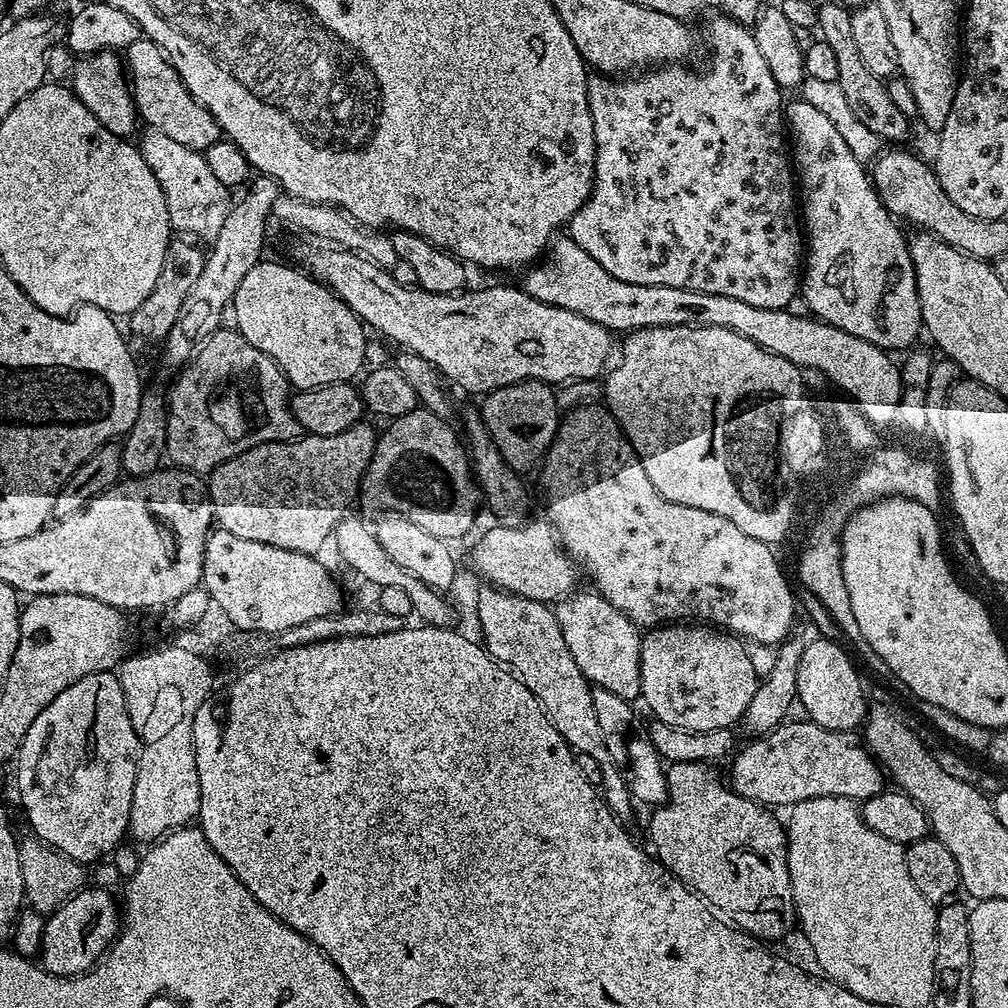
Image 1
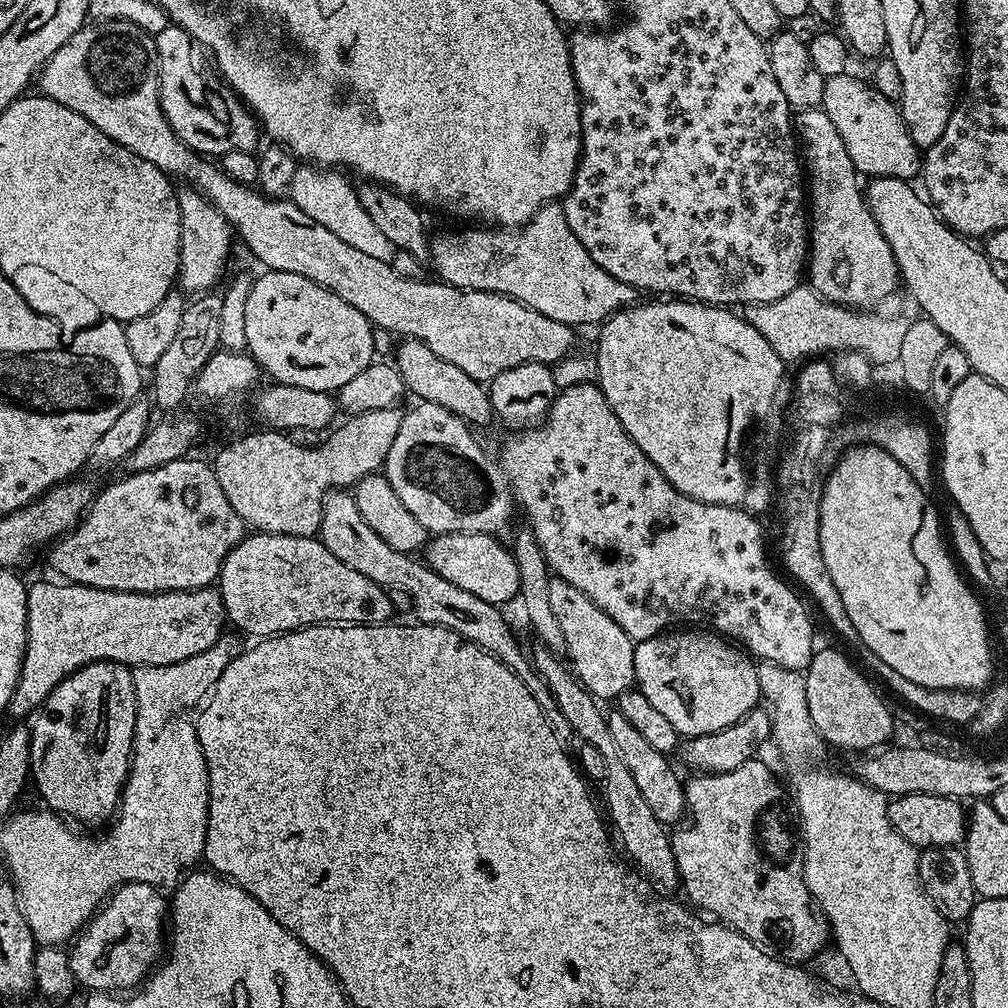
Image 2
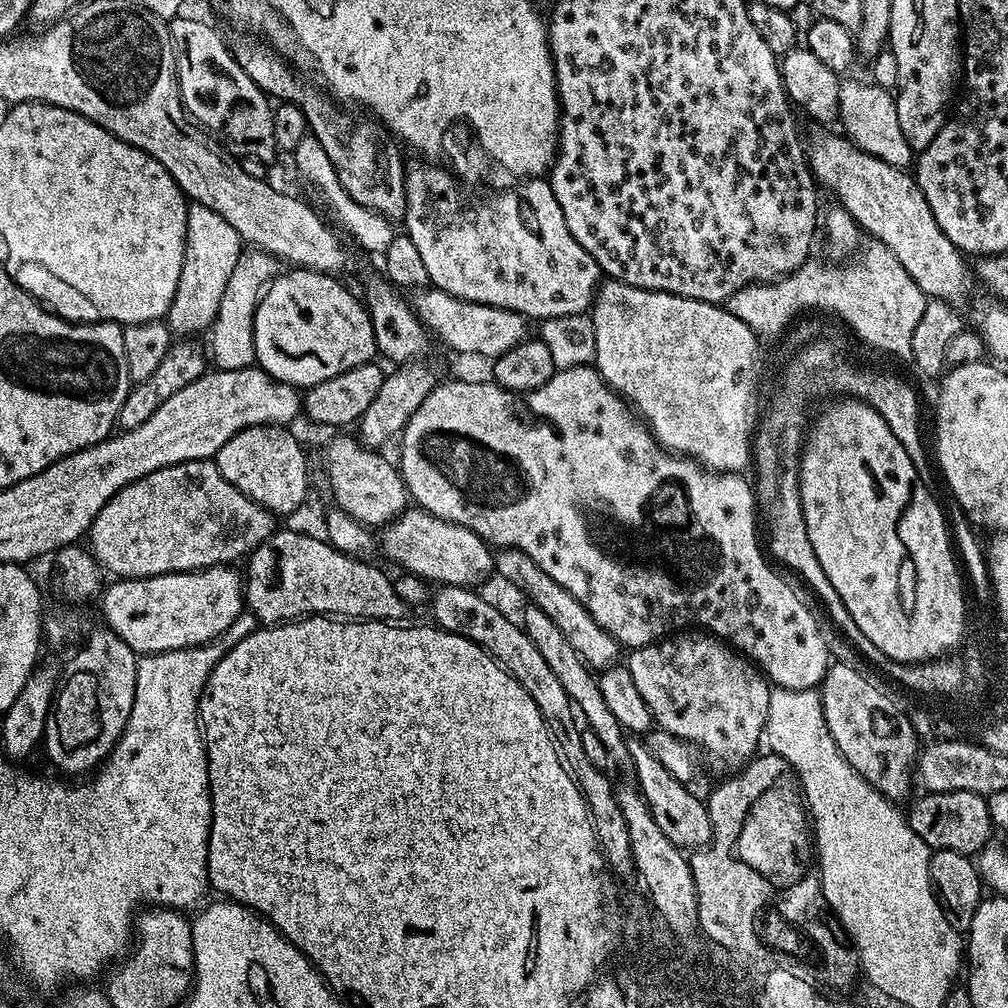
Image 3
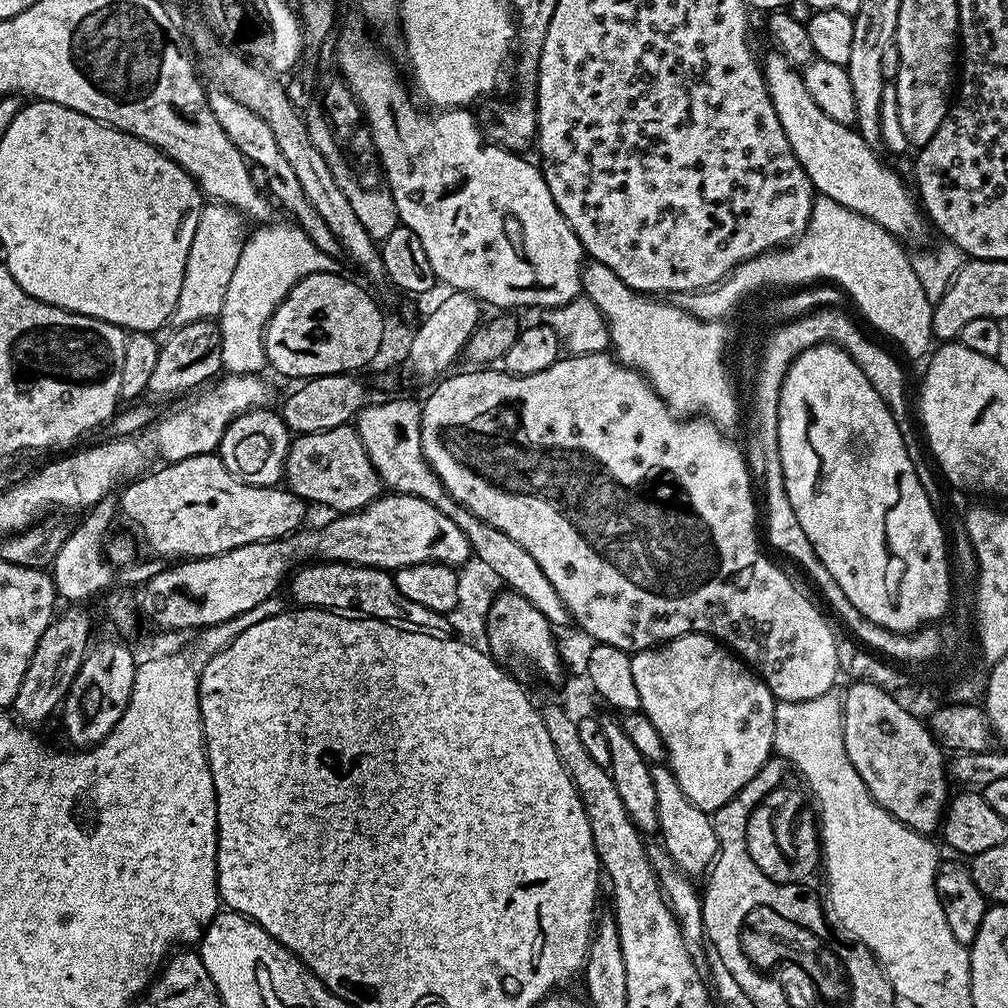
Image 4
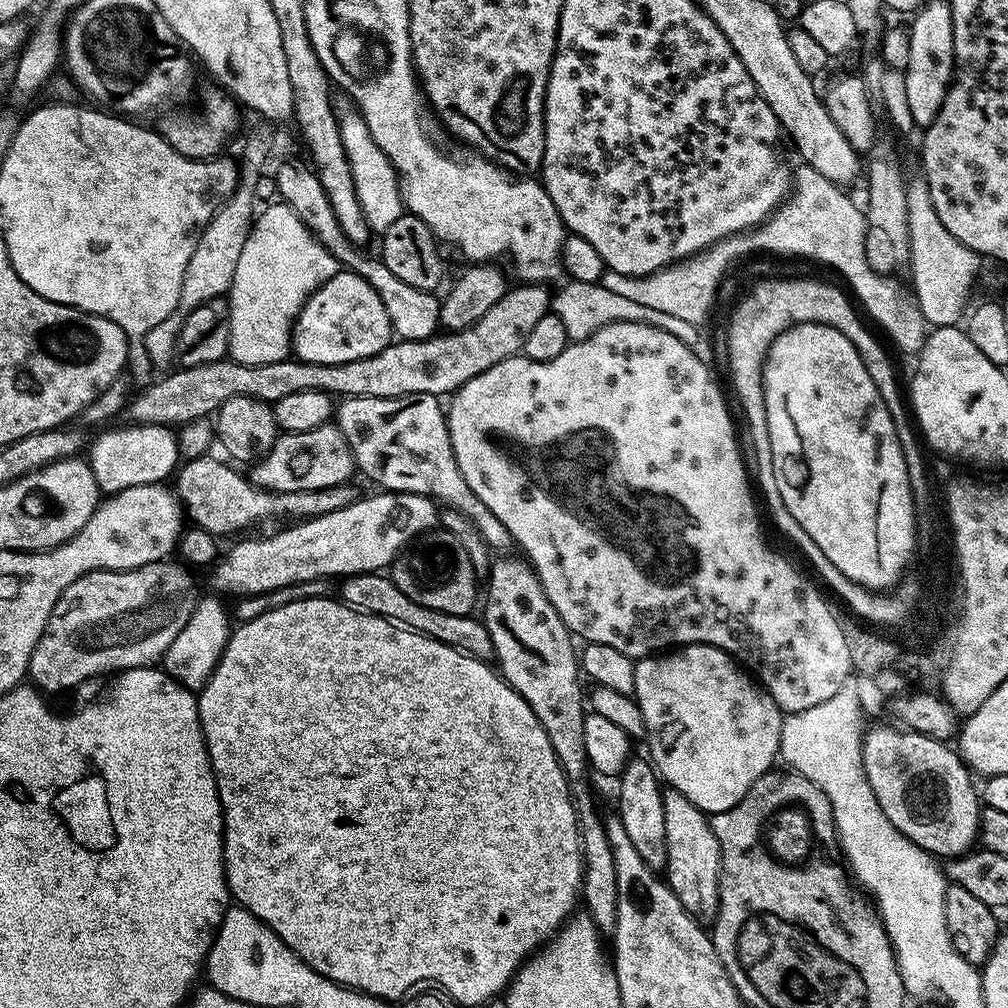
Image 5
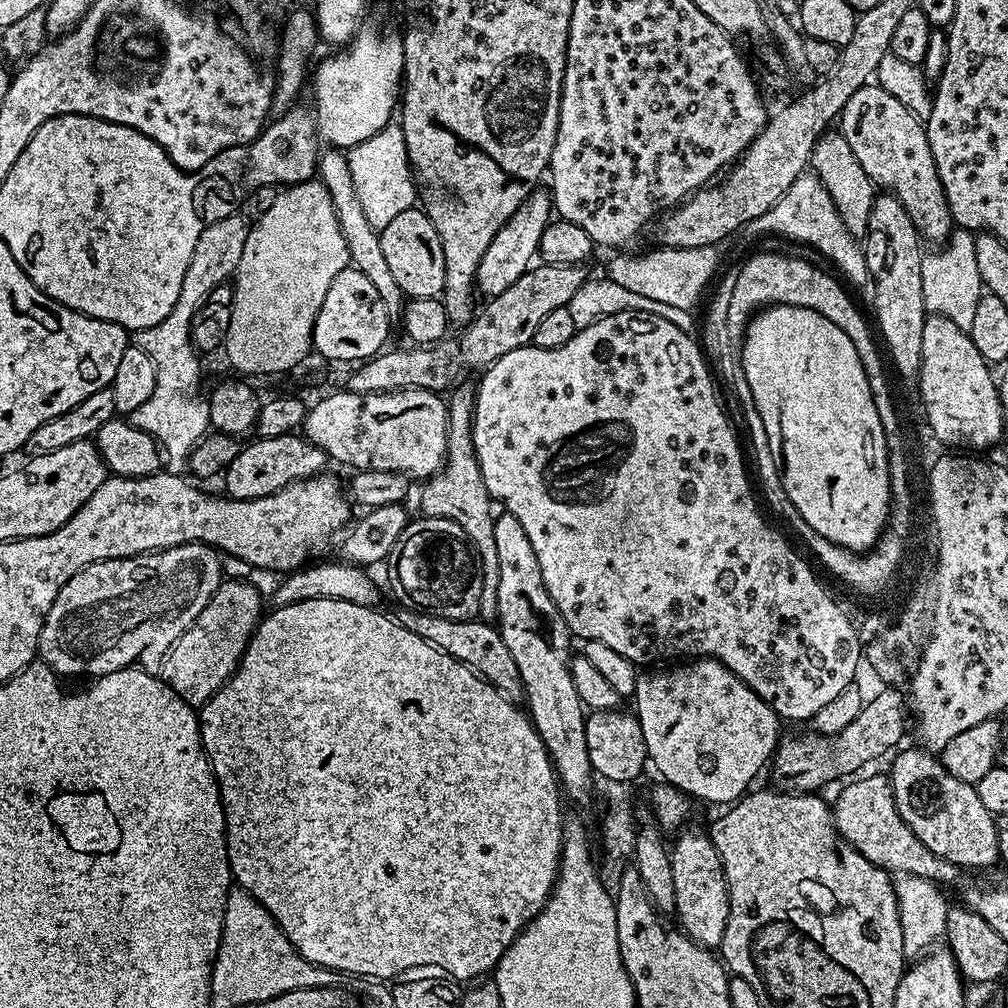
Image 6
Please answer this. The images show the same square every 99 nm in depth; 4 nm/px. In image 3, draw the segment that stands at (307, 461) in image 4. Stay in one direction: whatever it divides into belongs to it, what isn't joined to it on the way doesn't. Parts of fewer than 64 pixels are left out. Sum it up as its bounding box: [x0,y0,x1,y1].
[328,434,410,530]

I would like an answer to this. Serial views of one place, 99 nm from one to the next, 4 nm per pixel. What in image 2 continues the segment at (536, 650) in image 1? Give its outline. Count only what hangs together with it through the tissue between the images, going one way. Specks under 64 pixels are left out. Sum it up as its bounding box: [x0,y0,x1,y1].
[530,646,680,889]

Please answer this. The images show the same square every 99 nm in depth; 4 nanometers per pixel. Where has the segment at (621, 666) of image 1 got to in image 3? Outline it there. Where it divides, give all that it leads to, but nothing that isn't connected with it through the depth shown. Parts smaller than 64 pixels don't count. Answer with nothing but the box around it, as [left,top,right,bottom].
[494,548,621,669]

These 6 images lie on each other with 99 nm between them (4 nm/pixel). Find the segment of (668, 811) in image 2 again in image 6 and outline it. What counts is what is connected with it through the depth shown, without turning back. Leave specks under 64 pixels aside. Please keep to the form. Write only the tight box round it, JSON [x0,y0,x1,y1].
[670,830,730,950]

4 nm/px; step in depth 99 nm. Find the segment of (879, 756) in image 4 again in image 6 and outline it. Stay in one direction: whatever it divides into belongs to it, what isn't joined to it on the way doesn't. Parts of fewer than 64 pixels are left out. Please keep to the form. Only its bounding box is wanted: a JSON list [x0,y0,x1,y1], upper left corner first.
[890,747,1000,869]

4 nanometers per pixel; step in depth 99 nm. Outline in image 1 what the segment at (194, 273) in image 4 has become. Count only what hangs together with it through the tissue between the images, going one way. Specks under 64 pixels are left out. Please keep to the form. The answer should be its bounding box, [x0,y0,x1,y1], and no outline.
[138,127,233,242]

